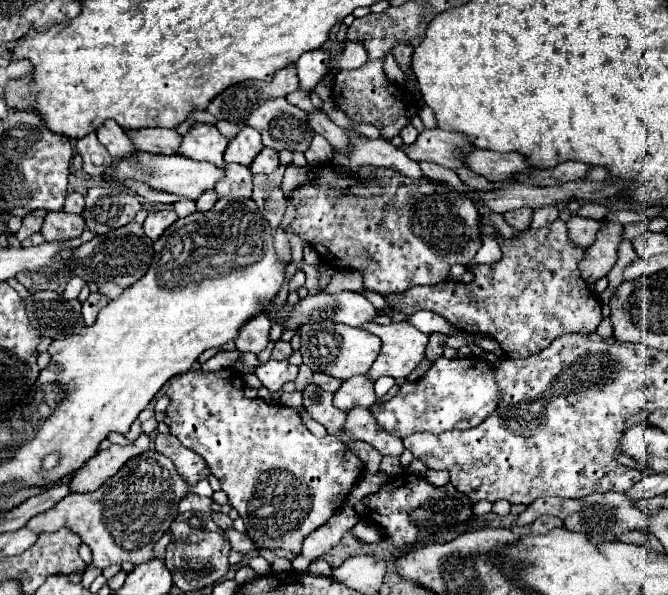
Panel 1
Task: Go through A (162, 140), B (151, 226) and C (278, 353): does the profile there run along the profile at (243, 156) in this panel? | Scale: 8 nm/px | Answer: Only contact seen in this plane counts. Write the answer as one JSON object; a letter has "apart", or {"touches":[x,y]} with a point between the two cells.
{"A":"apart","B":"apart","C":"apart"}

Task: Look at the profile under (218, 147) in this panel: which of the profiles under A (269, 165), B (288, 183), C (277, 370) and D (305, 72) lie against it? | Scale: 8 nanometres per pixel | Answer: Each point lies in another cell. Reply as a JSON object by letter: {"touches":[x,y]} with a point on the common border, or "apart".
{"A":"apart","B":"apart","C":"apart","D":"apart"}

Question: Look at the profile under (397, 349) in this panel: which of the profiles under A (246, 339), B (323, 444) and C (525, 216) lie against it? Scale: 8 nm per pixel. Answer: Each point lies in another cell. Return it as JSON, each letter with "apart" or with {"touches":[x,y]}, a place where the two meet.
{"A":"apart","B":"apart","C":"apart"}

